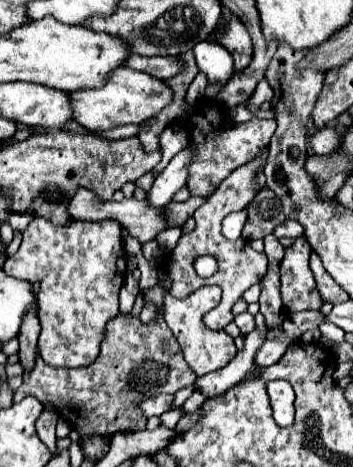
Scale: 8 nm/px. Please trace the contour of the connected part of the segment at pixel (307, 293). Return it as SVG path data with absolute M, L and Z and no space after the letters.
M298 237L280 263L280 291L284 311L318 311L322 307L314 275L308 267L312 247L304 237Z

